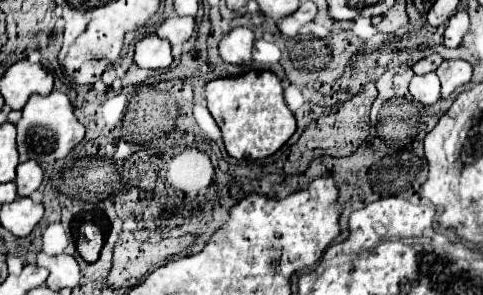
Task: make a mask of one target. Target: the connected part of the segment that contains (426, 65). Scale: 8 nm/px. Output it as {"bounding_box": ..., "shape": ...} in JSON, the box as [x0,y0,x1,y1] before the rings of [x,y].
{"bounding_box":[413,53,443,75],"shape":[[[433,53],[433,55],[423,57],[421,61],[417,61],[417,63],[413,65],[413,71],[415,71],[415,75],[425,75],[425,73],[431,73],[431,71],[435,71],[435,69],[441,65],[441,61],[443,61],[441,55]]]}

